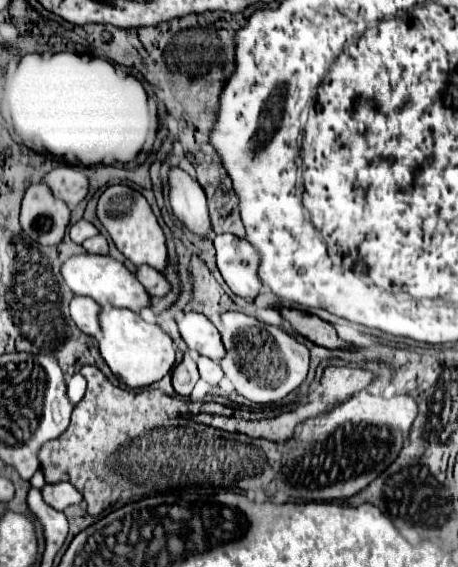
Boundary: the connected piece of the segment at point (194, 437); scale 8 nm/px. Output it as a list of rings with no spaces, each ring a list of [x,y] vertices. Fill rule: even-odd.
[[[83,367],[81,375],[87,379],[87,393],[75,405],[71,423],[63,435],[47,441],[39,449],[39,463],[47,483],[69,481],[73,483],[87,503],[91,515],[99,515],[119,501],[119,505],[129,503],[131,497],[159,495],[181,485],[199,485],[211,481],[211,485],[227,491],[247,493],[263,491],[267,495],[275,491],[285,491],[297,501],[347,501],[359,491],[363,491],[371,481],[375,481],[397,457],[407,443],[411,423],[415,421],[419,407],[411,395],[395,395],[391,399],[375,397],[367,391],[355,393],[351,399],[333,407],[331,411],[301,423],[295,437],[287,443],[273,443],[267,439],[251,439],[239,433],[225,433],[201,423],[181,419],[183,413],[193,413],[191,401],[175,399],[159,389],[121,389],[115,387],[97,367]],[[293,477],[307,477],[307,481],[295,483]]]

